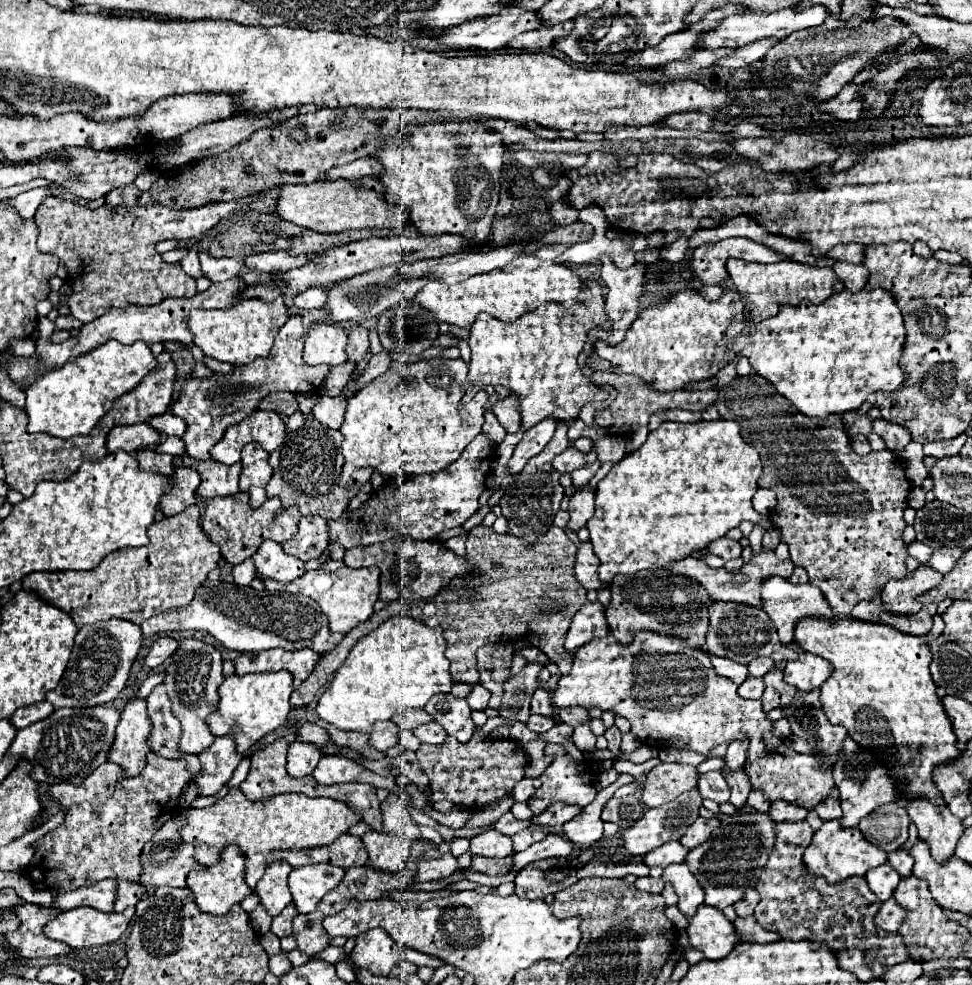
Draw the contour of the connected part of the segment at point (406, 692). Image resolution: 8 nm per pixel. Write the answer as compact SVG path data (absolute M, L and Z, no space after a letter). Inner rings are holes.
M392 616L368 636L360 638L350 650L344 664L338 668L328 690L320 696L316 712L324 722L334 724L340 730L350 732L372 732L372 724L378 720L390 720L402 708L424 708L434 694L446 694L452 688L450 662L446 660L446 640L442 628L428 628L426 624L408 618Z

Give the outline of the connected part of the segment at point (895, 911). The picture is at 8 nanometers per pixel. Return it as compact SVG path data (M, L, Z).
M894 898L882 902L876 918L874 918L874 924L886 932L896 932L898 926L902 924L902 918L906 918L906 912L894 902Z

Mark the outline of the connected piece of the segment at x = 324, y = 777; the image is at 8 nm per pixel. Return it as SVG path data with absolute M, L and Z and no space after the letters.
M322 756L322 760L318 762L314 774L312 774L318 782L322 782L324 786L332 786L332 784L340 784L340 782L368 782L376 788L386 788L386 790L394 790L398 794L408 794L406 790L402 790L394 778L382 778L370 770L366 770L362 764L358 762L350 762L350 758L338 758L338 756Z

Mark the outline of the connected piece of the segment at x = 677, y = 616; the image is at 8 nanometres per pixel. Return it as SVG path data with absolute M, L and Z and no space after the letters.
M644 570L634 576L618 576L610 582L612 602L606 608L606 620L614 638L630 644L638 630L652 630L680 638L692 650L702 650L708 634L708 608L714 598L692 578L670 570Z

